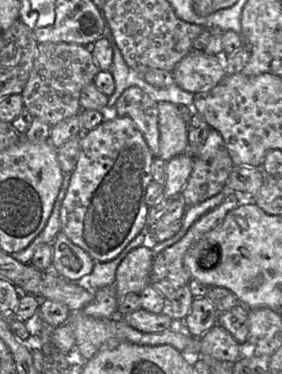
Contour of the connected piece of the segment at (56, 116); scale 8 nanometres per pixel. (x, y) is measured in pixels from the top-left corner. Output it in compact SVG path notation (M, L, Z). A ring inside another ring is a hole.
M38 43L37 55L26 86L21 93L24 108L32 117L53 126L58 122L77 115L81 111L80 94L84 86L93 83L98 68L92 45L72 43Z

